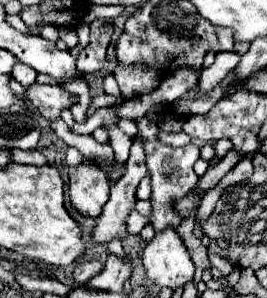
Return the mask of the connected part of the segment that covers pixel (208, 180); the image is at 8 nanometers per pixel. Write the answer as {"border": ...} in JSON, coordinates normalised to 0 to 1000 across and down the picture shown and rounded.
{"border":[[[861,503],[861,510],[854,510],[854,517],[846,517],[816,550],[809,550],[809,557],[779,564],[772,584],[742,604],[742,611],[757,617],[757,631],[772,631],[772,638],[801,631],[801,624],[824,611],[824,597],[831,597],[831,591],[839,591],[839,584],[846,584],[846,577],[854,577],[854,570],[861,570],[861,564],[869,564],[899,530],[906,530],[906,523],[914,523],[906,510],[884,510],[884,503],[869,510],[869,503]]]}

